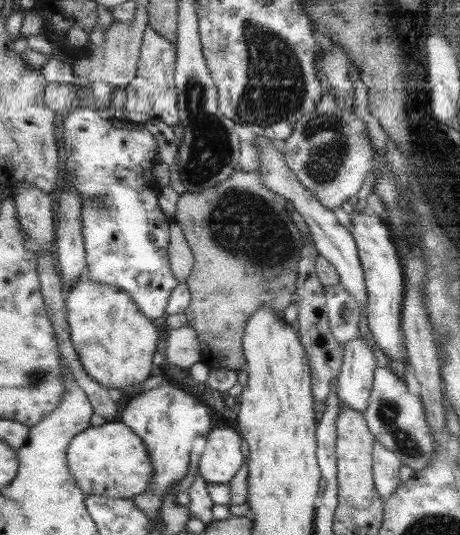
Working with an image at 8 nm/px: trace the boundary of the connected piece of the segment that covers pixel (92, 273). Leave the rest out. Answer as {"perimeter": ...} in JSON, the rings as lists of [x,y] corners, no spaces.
{"perimeter":[[[85,107],[71,110],[62,125],[65,159],[61,175],[67,169],[70,185],[74,185],[82,197],[82,232],[88,263],[86,275],[91,281],[115,285],[126,291],[149,319],[161,319],[179,281],[171,269],[169,257],[172,225],[160,206],[159,197],[164,187],[157,184],[153,175],[155,164],[160,163],[160,147],[154,133],[145,125],[138,127],[130,120],[120,120],[119,114],[103,119],[101,113]]]}

